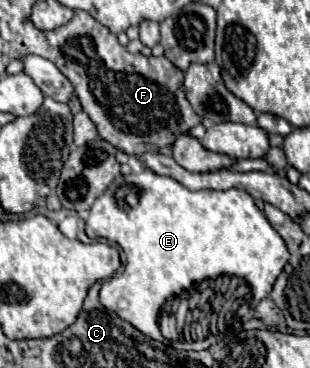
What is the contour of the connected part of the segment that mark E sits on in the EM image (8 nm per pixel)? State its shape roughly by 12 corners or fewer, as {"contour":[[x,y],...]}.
{"contour":[[118,176],[88,238],[126,268],[100,304],[152,340],[166,298],[238,276],[254,308],[288,262],[244,190]]}

